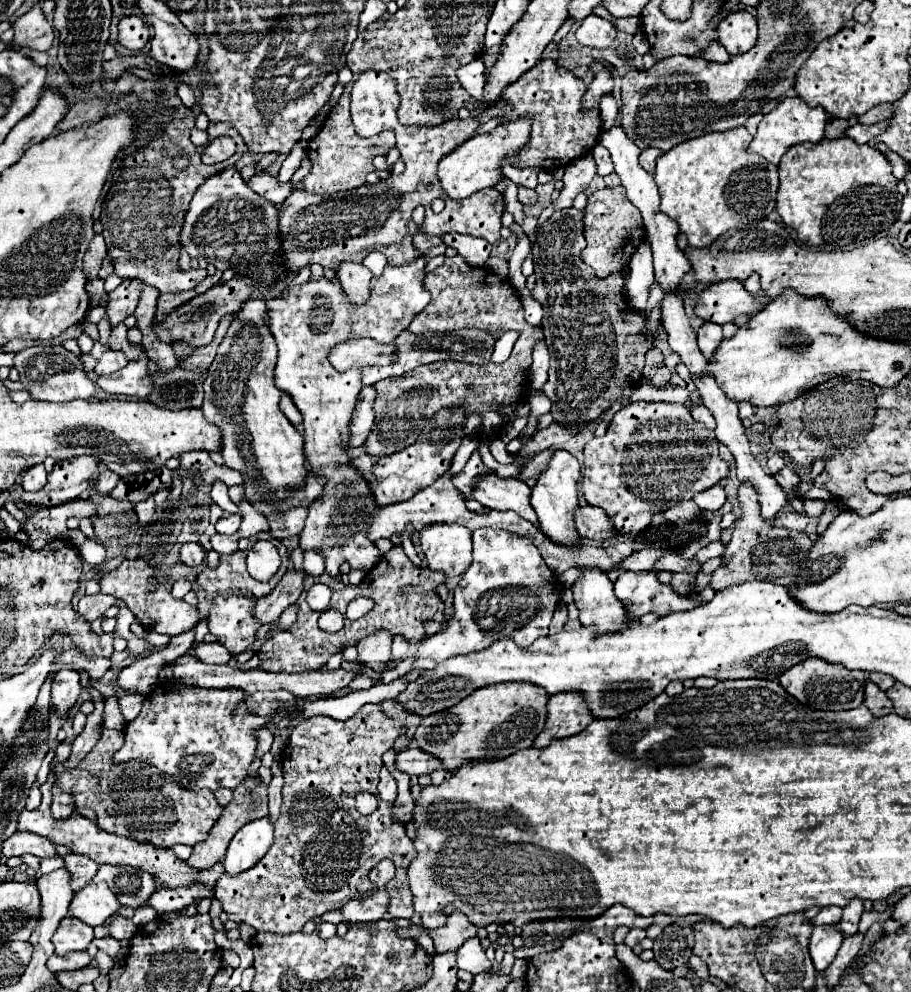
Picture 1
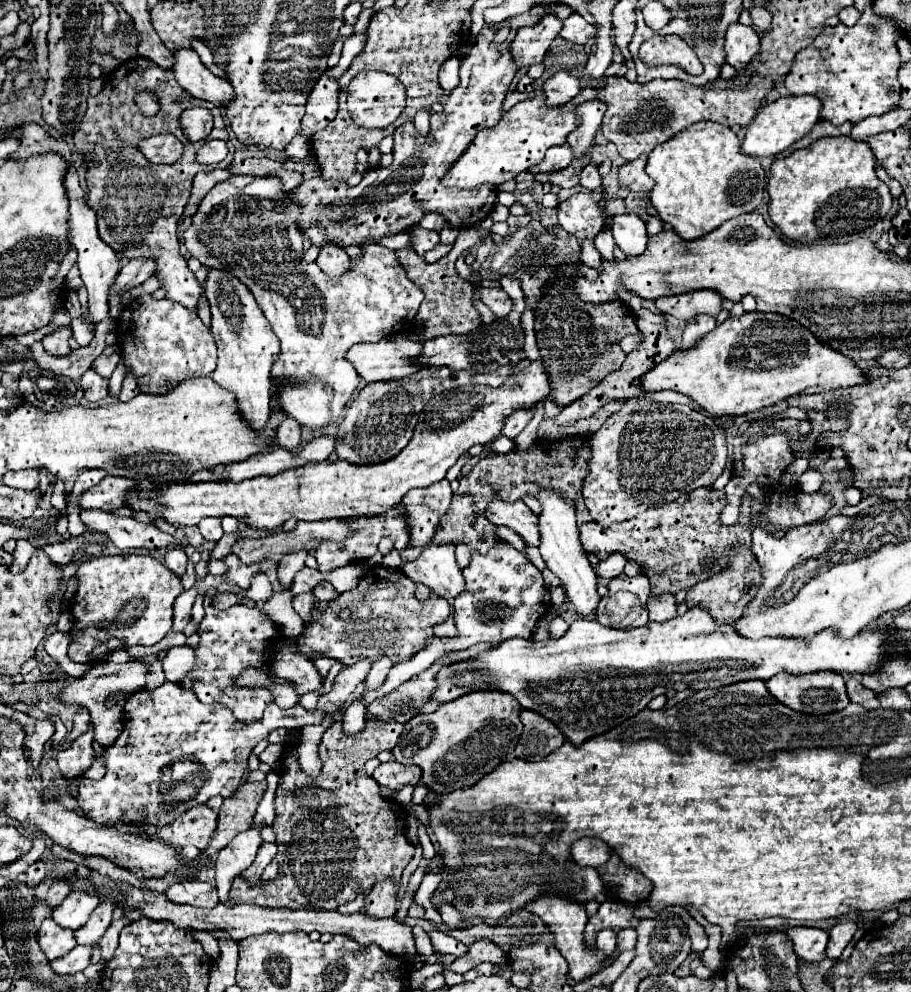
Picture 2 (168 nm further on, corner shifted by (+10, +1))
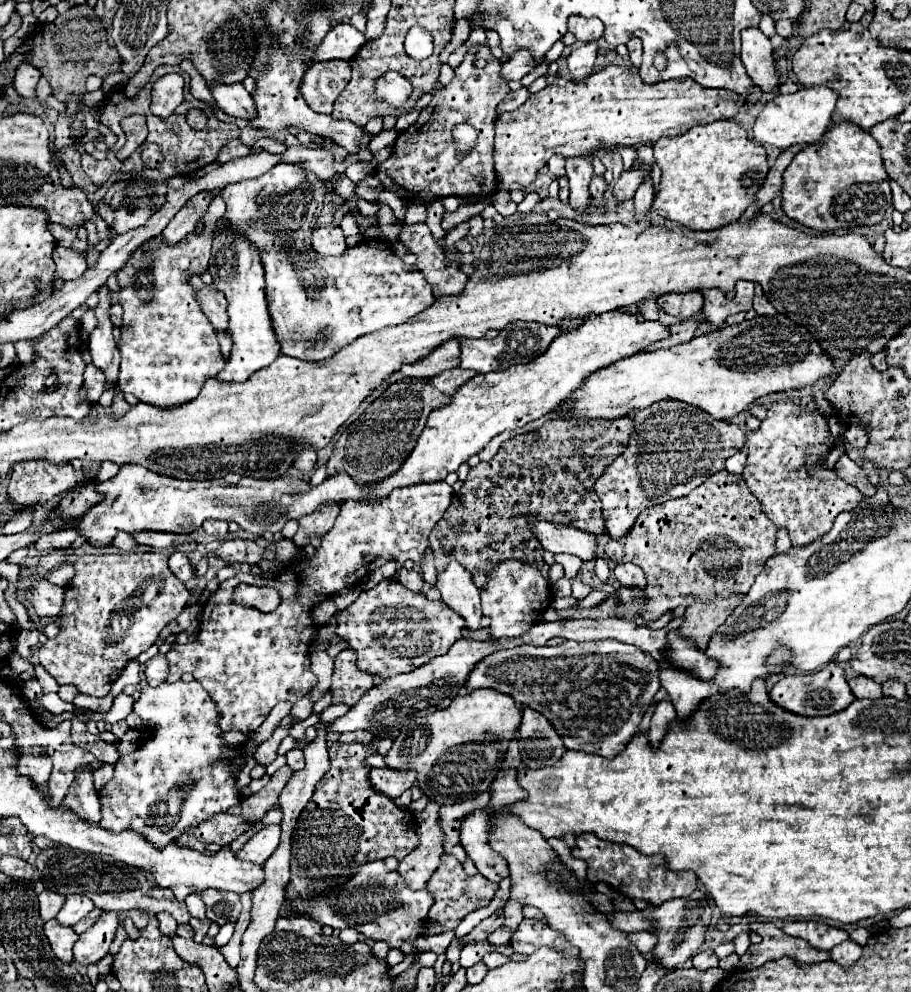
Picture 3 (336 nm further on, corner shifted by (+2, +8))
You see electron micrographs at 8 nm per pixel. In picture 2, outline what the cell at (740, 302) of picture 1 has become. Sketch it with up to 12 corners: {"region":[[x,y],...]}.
{"region":[[710,290],[660,298],[660,314],[688,320],[696,314],[718,316],[722,300]]}

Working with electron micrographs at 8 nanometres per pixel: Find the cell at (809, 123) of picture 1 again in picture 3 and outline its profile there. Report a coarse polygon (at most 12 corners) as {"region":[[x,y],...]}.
{"region":[[838,93],[776,95],[754,123],[754,141],[786,149],[818,141]]}

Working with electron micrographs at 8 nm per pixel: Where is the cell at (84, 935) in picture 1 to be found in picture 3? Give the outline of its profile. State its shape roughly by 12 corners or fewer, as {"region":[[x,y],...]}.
{"region":[[56,919],[44,923],[44,933],[54,955],[72,963],[72,947],[78,939],[72,927]]}

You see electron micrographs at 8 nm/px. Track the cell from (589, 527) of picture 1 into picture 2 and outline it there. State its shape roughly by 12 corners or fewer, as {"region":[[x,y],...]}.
{"region":[[698,488],[604,530],[580,528],[600,560],[620,552],[676,594],[752,546],[752,500],[720,522],[724,490]]}

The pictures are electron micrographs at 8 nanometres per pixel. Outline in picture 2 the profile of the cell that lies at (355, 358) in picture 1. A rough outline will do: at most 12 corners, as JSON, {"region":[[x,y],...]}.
{"region":[[388,336],[352,346],[346,360],[366,382],[420,370],[422,346]]}

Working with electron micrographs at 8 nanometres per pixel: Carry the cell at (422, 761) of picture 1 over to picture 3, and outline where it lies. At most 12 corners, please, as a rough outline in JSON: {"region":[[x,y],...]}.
{"region":[[370,771],[372,785],[390,799],[416,785],[414,771]]}

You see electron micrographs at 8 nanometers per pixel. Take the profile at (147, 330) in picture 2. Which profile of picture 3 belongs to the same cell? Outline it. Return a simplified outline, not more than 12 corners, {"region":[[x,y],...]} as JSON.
{"region":[[204,231],[158,235],[118,271],[118,389],[182,405],[224,369],[190,275]]}

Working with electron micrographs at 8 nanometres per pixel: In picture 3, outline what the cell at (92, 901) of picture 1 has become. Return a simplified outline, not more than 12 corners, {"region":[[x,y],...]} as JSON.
{"region":[[68,895],[56,919],[74,927],[94,909],[84,895]]}

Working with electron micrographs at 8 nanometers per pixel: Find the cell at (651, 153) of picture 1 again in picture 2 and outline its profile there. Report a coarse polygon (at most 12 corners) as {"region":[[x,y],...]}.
{"region":[[646,156],[620,166],[620,186],[650,192],[654,180],[644,172]]}

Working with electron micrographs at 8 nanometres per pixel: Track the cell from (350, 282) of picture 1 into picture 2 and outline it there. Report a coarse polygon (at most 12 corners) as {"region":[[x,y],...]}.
{"region":[[340,246],[320,248],[316,264],[334,278],[348,270],[350,258]]}

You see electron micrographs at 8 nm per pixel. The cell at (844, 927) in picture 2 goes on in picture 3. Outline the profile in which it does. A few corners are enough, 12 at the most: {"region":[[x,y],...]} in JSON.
{"region":[[852,939],[830,951],[836,963],[854,965],[862,947]]}

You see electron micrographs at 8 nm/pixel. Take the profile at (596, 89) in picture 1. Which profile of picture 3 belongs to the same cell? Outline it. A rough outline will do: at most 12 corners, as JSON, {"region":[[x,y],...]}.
{"region":[[594,155],[566,159],[570,205],[580,213],[590,203]]}

